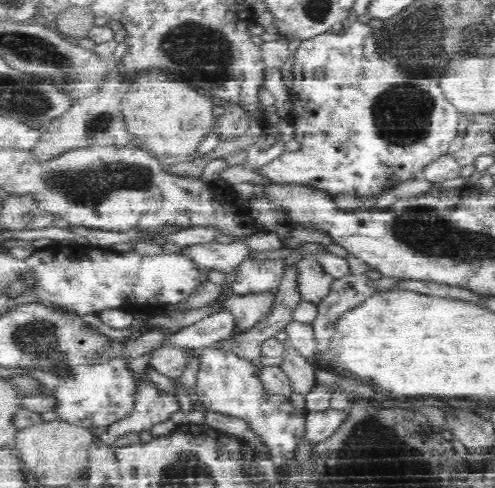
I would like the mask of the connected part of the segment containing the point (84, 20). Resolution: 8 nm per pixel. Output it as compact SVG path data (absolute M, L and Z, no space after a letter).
M72 7L57 15L56 30L66 40L76 42L88 38L90 30L95 26L94 15L89 8Z

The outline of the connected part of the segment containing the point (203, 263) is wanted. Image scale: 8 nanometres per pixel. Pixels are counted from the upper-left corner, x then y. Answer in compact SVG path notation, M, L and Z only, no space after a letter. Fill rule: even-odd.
M242 240L229 244L220 241L204 242L198 244L186 244L182 246L183 253L190 257L200 269L207 271L217 270L223 273L234 273L249 248Z

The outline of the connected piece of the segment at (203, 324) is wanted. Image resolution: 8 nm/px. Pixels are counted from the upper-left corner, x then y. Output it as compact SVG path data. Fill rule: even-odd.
M220 309L193 325L168 335L165 343L171 347L189 347L197 351L208 349L211 345L235 334L237 318L228 309Z

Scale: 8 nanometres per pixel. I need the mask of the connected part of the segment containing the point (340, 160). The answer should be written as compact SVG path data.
M360 21L350 23L338 34L325 33L302 41L298 50L292 54L291 61L293 62L295 79L290 88L289 99L292 103L292 116L294 116L295 139L301 144L301 148L296 151L284 151L278 158L271 160L262 167L254 168L253 171L273 182L304 184L324 190L334 196L351 194L370 202L378 198L378 196L382 196L387 190L392 190L396 186L408 182L408 180L422 177L424 169L437 161L437 158L448 155L452 140L460 135L458 132L458 116L460 113L452 103L444 98L442 89L438 84L438 78L410 78L398 68L398 65L392 66L389 62L380 60L380 55L376 53L375 49L374 30L372 30L372 27Z

